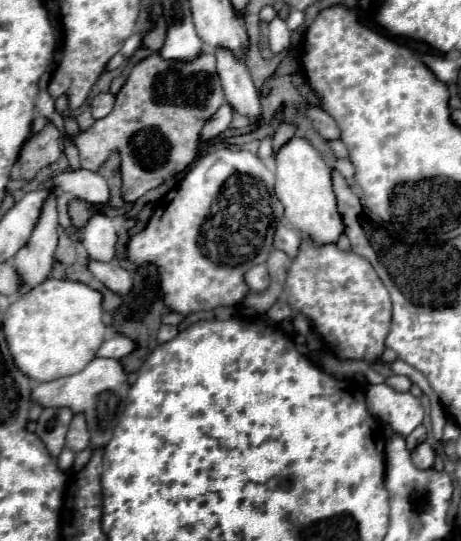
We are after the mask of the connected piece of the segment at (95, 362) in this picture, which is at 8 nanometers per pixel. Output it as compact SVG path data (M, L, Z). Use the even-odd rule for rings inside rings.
M102 357L92 359L86 365L86 369L82 369L80 373L74 373L70 377L60 377L56 381L34 385L32 399L36 403L40 403L42 407L46 407L46 405L66 405L66 407L74 409L74 413L82 411L86 415L92 439L90 439L90 447L86 447L84 451L80 451L76 455L74 471L78 471L86 465L86 461L90 459L94 449L106 447L106 441L110 441L110 437L112 437L112 433L118 425L118 419L122 415L122 409L126 407L128 389L130 389L130 385L128 385L128 377L126 377L126 371L124 371L122 363L114 361L114 359L102 359ZM104 391L106 391L106 395L104 395Z

